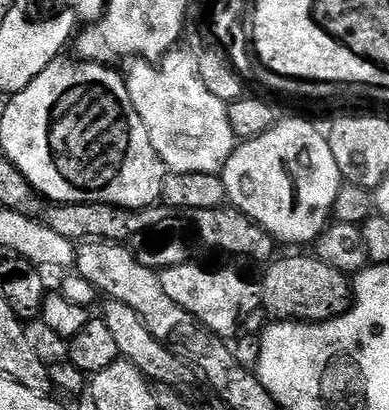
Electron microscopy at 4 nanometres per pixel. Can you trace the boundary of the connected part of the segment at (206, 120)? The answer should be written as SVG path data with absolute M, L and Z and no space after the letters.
M142 59L132 60L128 65L131 66L125 69L125 80L129 99L133 99L133 107L137 115L141 115L141 123L145 123L145 131L149 131L153 151L157 151L164 166L171 173L218 174L237 144L237 138L227 114L228 102L217 99L217 95L212 95L194 72L162 73L158 69L160 67L158 64Z

